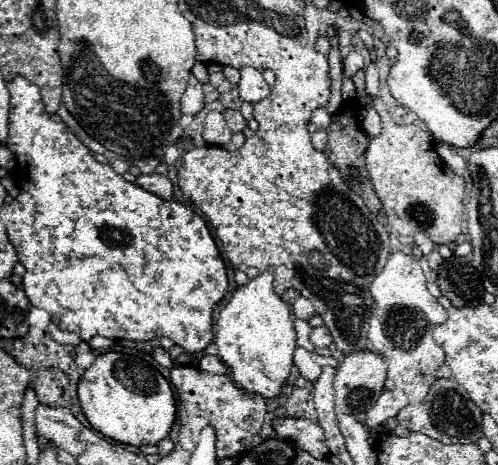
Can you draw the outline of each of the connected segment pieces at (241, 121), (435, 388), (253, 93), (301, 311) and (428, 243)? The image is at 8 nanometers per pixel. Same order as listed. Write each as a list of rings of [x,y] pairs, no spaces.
[[[226,110],[224,112],[224,118],[226,118],[226,122],[228,122],[228,126],[230,126],[232,132],[246,130],[246,118],[239,111]]]
[[[438,378],[420,404],[400,410],[398,420],[400,424],[420,430],[444,444],[470,444],[482,438],[482,412],[476,404],[472,404],[468,392],[464,392],[464,388],[460,388],[460,384],[452,378]]]
[[[242,68],[240,76],[242,78],[240,78],[240,84],[238,84],[238,90],[240,90],[242,100],[258,102],[258,100],[262,100],[264,96],[270,94],[270,88],[266,86],[266,82],[262,80],[262,74],[256,68]]]
[[[302,296],[294,300],[292,312],[294,312],[294,316],[300,318],[300,320],[310,320],[312,316],[316,316],[316,308],[314,308],[306,298],[302,298]]]
[[[426,232],[416,234],[416,236],[414,236],[414,240],[416,240],[416,246],[420,248],[420,252],[422,252],[424,256],[430,256],[430,254],[432,254],[432,250],[434,250],[434,242],[428,238],[428,234],[426,234]]]

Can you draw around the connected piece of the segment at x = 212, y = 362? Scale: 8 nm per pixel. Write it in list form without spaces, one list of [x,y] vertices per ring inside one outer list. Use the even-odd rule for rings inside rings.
[[[204,356],[200,366],[212,374],[224,374],[226,372],[226,364],[218,358],[218,356]]]

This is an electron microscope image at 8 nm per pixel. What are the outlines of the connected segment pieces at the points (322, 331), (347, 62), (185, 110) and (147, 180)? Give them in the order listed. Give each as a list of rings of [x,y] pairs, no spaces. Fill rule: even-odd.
[[[324,326],[314,328],[312,330],[312,342],[314,342],[316,348],[328,348],[328,346],[332,346],[332,336],[330,336],[328,328],[324,328]]]
[[[352,50],[346,58],[344,58],[344,72],[348,74],[348,76],[352,76],[354,72],[358,72],[360,68],[364,68],[364,56],[362,56],[362,52],[360,50]]]
[[[194,76],[190,78],[190,84],[188,84],[186,92],[182,94],[180,104],[182,104],[182,114],[196,116],[196,114],[202,112],[202,108],[204,108],[204,90],[202,90],[202,84]]]
[[[154,172],[154,174],[140,174],[138,176],[138,184],[142,188],[146,188],[148,192],[154,192],[154,194],[158,194],[162,198],[172,198],[174,196],[174,186],[172,186],[170,178],[164,176],[164,174],[158,174],[158,172]]]

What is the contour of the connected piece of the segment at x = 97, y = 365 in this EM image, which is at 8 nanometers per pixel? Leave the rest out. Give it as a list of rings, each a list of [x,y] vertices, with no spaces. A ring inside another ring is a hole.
[[[108,350],[100,352],[90,368],[84,370],[84,376],[78,384],[78,396],[82,412],[86,414],[88,422],[102,432],[108,438],[114,438],[118,442],[130,444],[130,446],[144,446],[144,444],[158,444],[162,438],[166,438],[174,418],[176,418],[176,402],[172,388],[160,372],[154,370],[156,380],[156,392],[154,394],[136,394],[130,388],[126,388],[114,374],[116,362],[122,358],[120,352]]]

